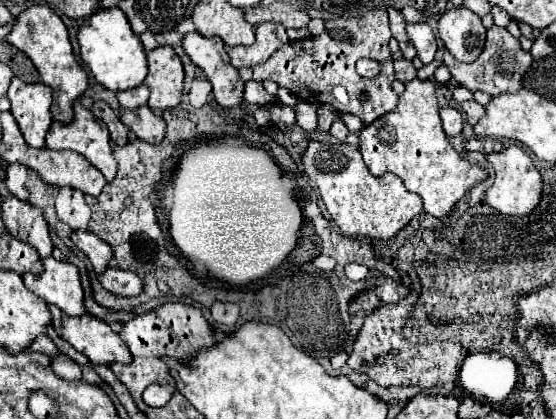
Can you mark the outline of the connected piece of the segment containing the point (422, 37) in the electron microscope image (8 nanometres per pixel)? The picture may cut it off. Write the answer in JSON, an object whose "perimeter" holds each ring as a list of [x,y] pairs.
{"perimeter":[[[418,22],[418,24],[406,24],[406,32],[408,32],[410,42],[418,50],[418,58],[422,60],[422,64],[430,64],[438,50],[432,28],[426,22]]]}

